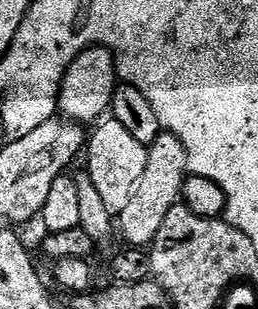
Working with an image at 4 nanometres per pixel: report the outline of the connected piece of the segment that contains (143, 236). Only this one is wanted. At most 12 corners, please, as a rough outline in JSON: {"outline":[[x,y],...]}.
{"outline":[[147,144],[142,181],[118,217],[129,246],[149,246],[188,180],[186,145]]}

